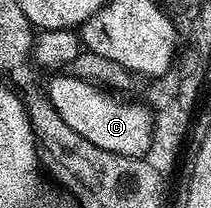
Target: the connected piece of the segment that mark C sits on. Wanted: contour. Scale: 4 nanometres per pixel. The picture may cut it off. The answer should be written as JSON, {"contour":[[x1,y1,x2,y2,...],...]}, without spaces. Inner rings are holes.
{"contour":[[56,75,46,92,50,103,54,103,54,111,62,115,62,123,66,127,74,127,82,139,90,139,94,147,102,147,102,151,114,151,118,155,147,158,148,148,154,145,152,114,143,104,131,105,128,101,119,101,116,95,99,86,86,83,71,75]]}

